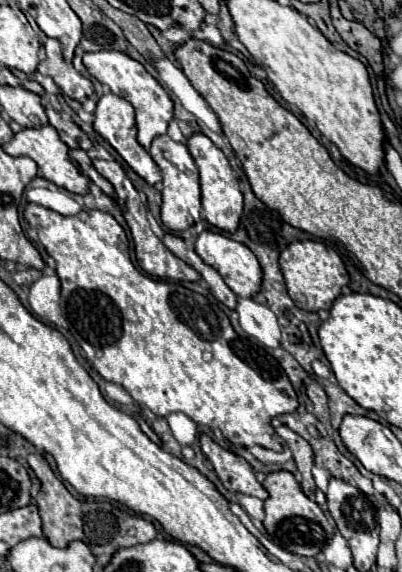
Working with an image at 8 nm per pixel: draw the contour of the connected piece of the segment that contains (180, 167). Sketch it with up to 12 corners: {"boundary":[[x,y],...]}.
{"boundary":[[184,143],[148,149],[162,173],[160,217],[184,231],[200,219],[198,167]]}

